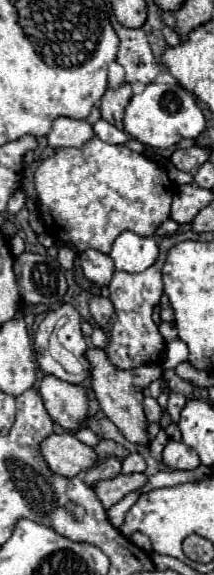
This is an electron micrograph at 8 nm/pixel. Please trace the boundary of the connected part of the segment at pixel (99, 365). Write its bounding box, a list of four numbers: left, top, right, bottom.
[85,347,163,445]

